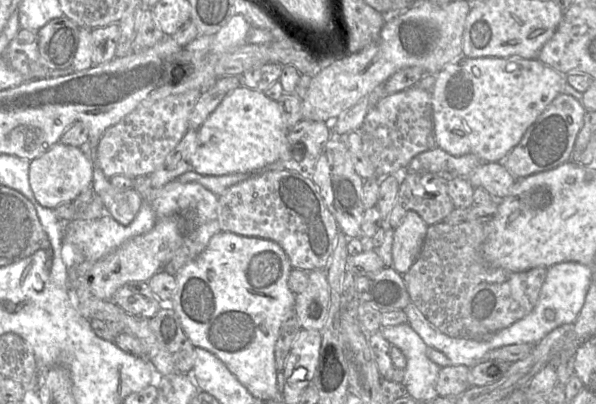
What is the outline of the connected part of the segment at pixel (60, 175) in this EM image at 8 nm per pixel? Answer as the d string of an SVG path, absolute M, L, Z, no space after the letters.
M54 144L48 151L29 162L29 184L37 202L54 209L62 203L73 202L92 183L92 162L82 149Z

